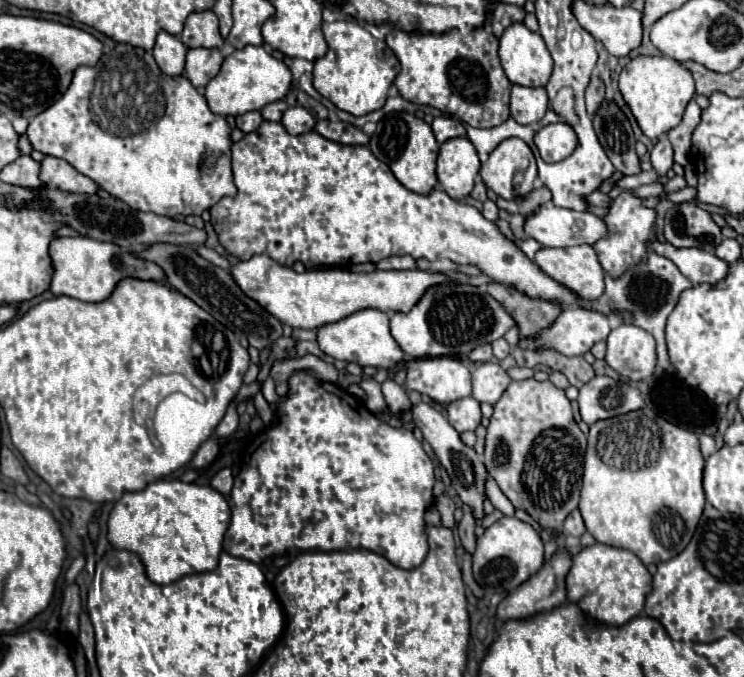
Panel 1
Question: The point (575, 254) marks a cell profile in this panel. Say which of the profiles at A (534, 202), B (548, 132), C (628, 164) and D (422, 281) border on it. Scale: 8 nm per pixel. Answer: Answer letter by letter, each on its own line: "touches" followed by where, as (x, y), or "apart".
A: apart
B: apart
C: apart
D: apart

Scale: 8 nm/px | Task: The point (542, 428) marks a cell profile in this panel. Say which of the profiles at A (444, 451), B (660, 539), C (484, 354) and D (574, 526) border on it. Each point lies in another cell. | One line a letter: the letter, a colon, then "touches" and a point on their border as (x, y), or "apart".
A: touches (486, 467)
B: touches (583, 471)
C: apart
D: touches (565, 518)

